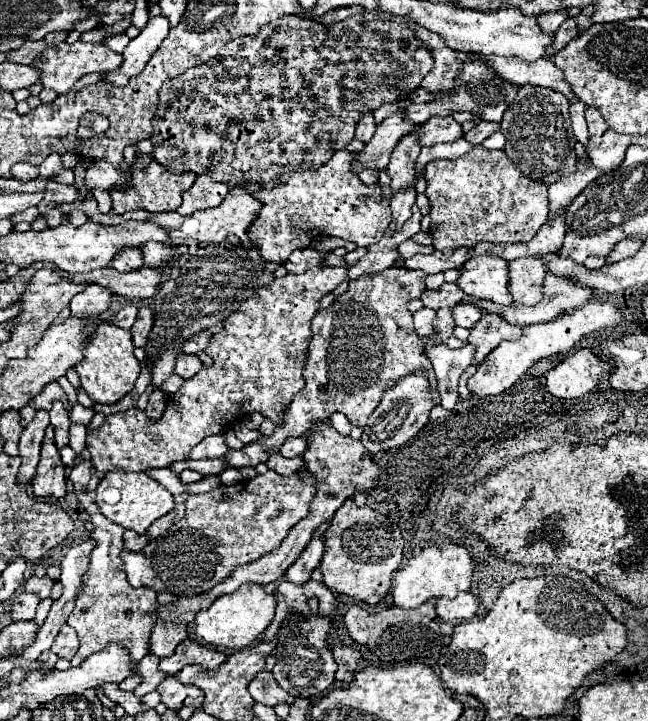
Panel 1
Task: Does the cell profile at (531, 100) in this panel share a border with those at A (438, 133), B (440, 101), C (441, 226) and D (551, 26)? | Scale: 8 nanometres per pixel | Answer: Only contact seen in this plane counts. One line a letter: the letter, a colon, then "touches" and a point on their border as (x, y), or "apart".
A: apart
B: touches (510, 105)
C: touches (522, 172)
D: apart

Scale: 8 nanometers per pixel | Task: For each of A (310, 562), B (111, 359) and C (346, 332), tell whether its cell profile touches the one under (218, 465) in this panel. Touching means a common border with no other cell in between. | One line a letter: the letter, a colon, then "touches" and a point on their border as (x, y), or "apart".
A: apart
B: apart
C: touches (227, 462)

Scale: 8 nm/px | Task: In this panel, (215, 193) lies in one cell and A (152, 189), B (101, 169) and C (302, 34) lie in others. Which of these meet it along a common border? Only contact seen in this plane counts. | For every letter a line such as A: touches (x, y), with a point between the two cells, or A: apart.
A: touches (184, 192)
B: apart
C: touches (216, 180)

